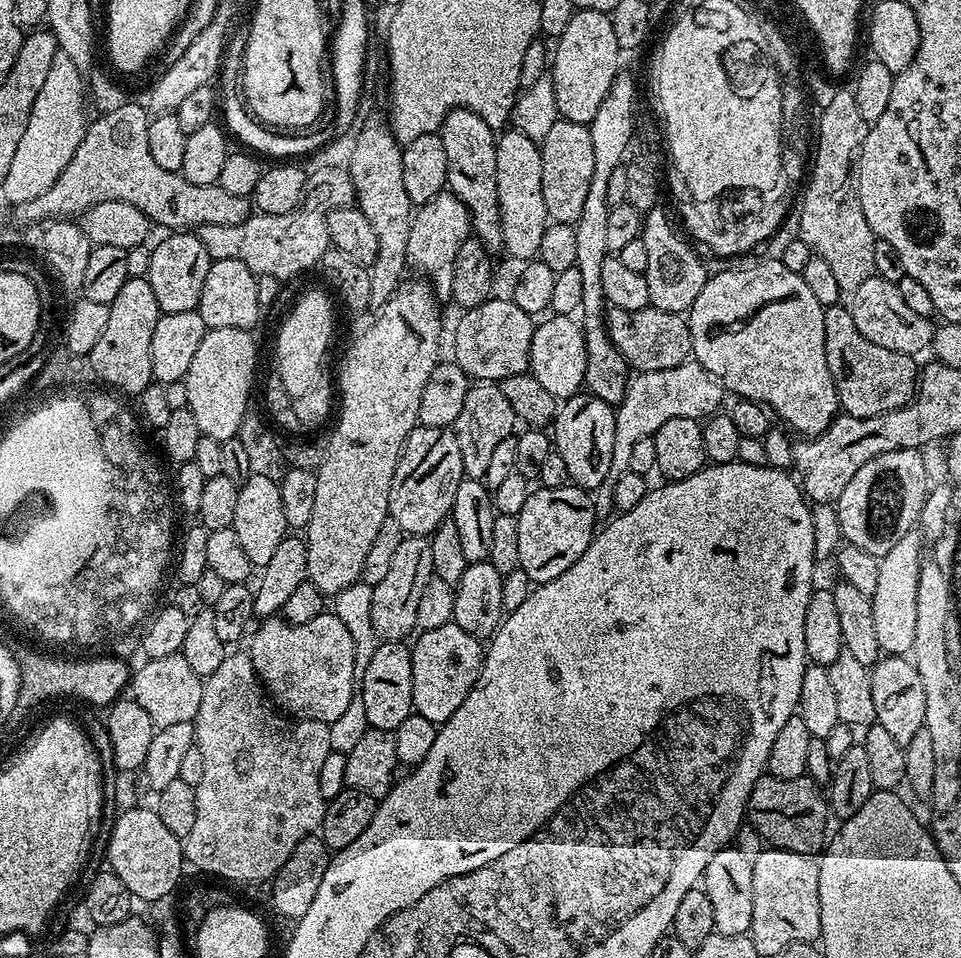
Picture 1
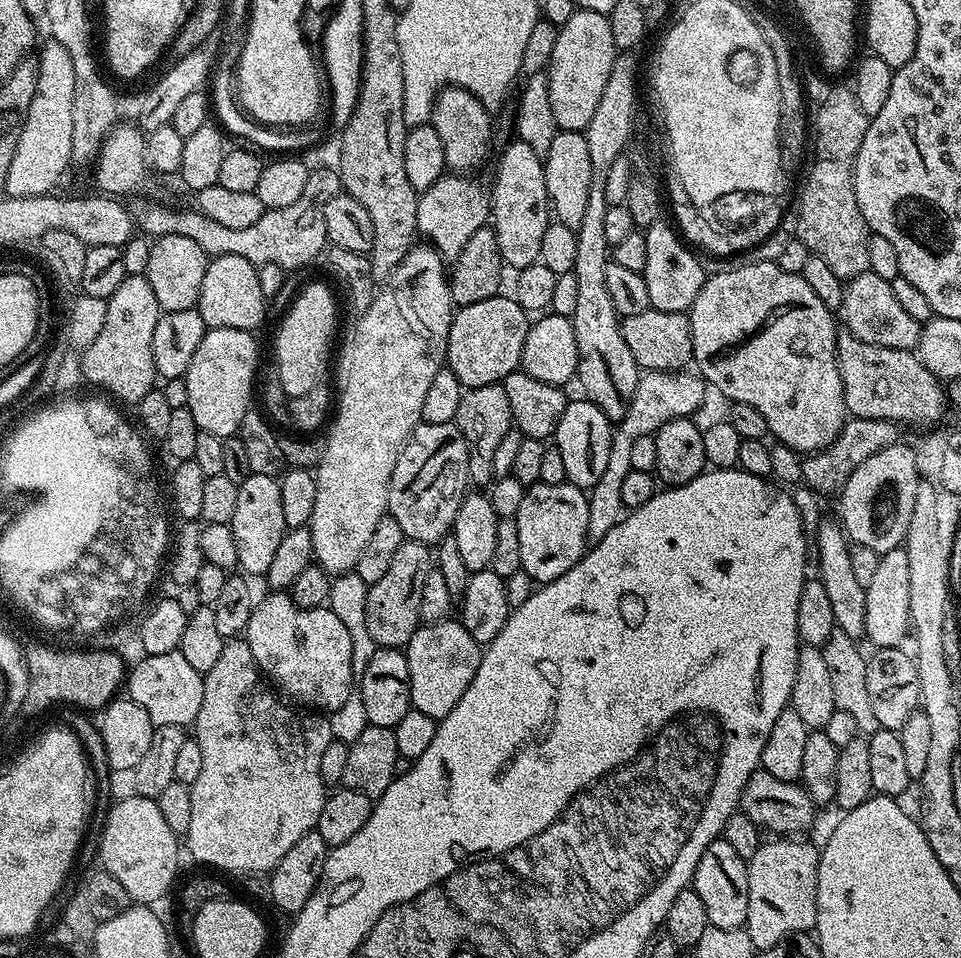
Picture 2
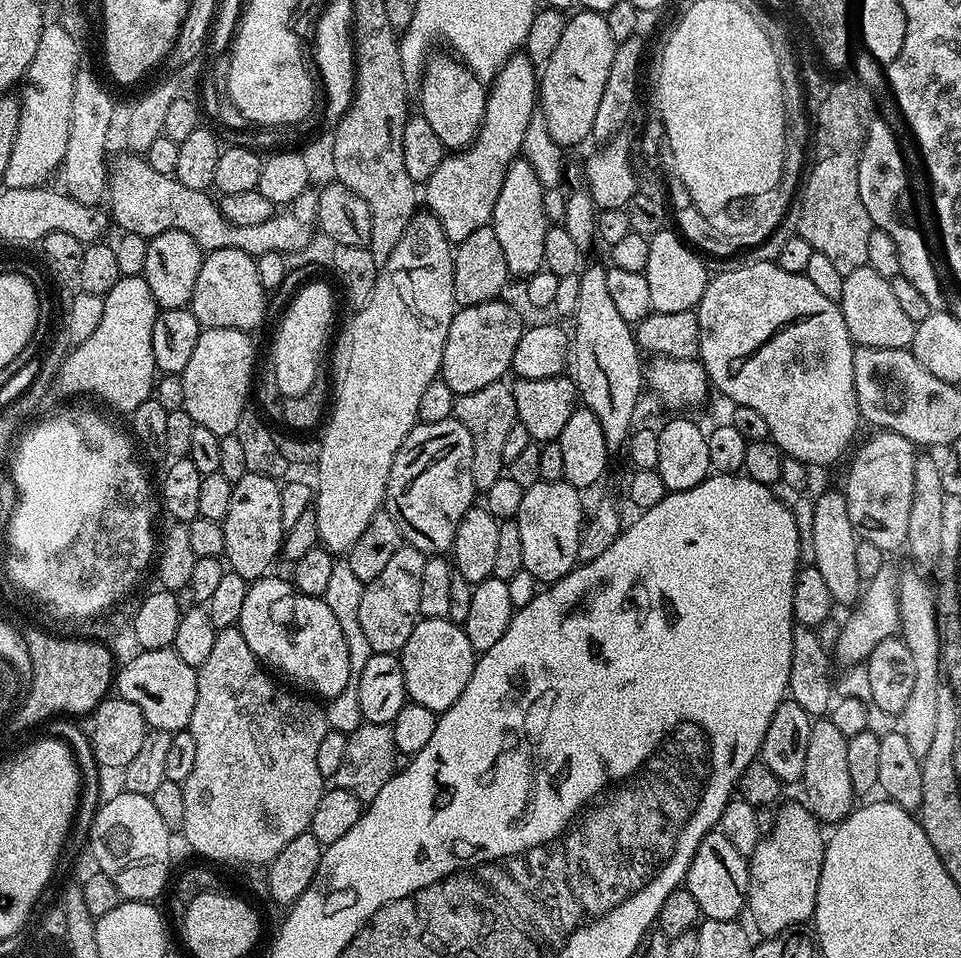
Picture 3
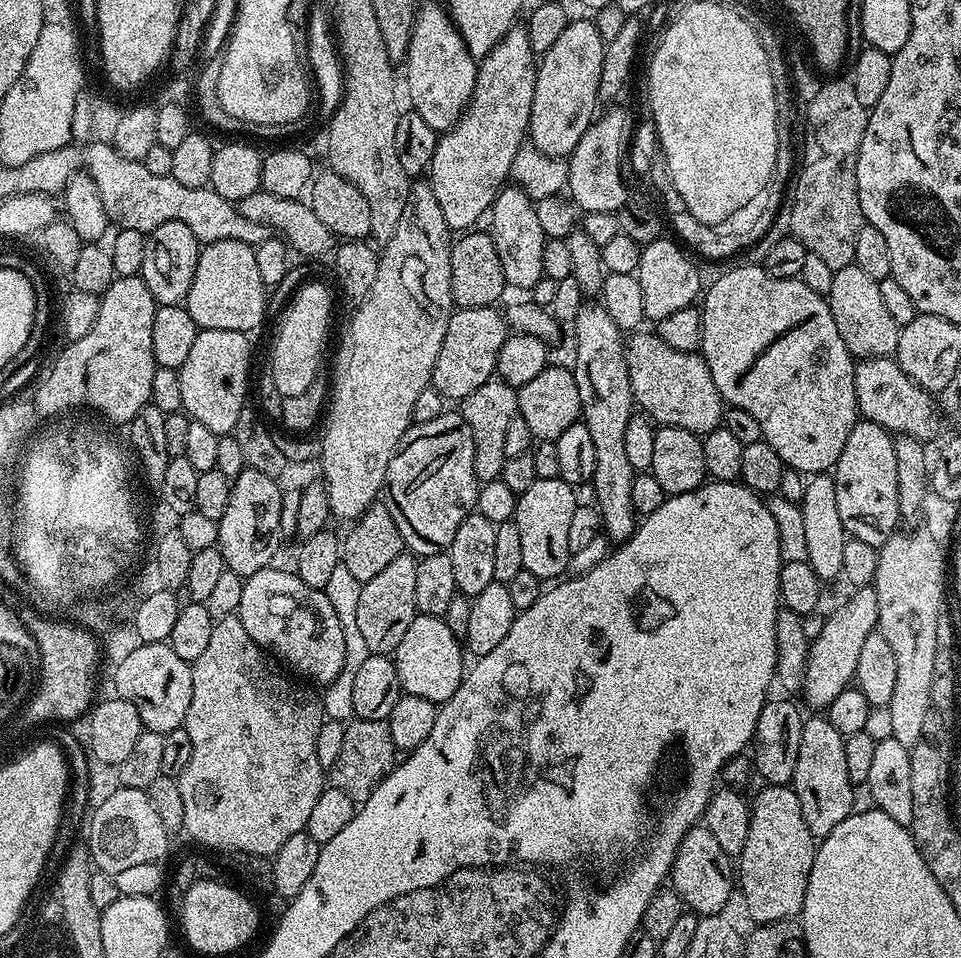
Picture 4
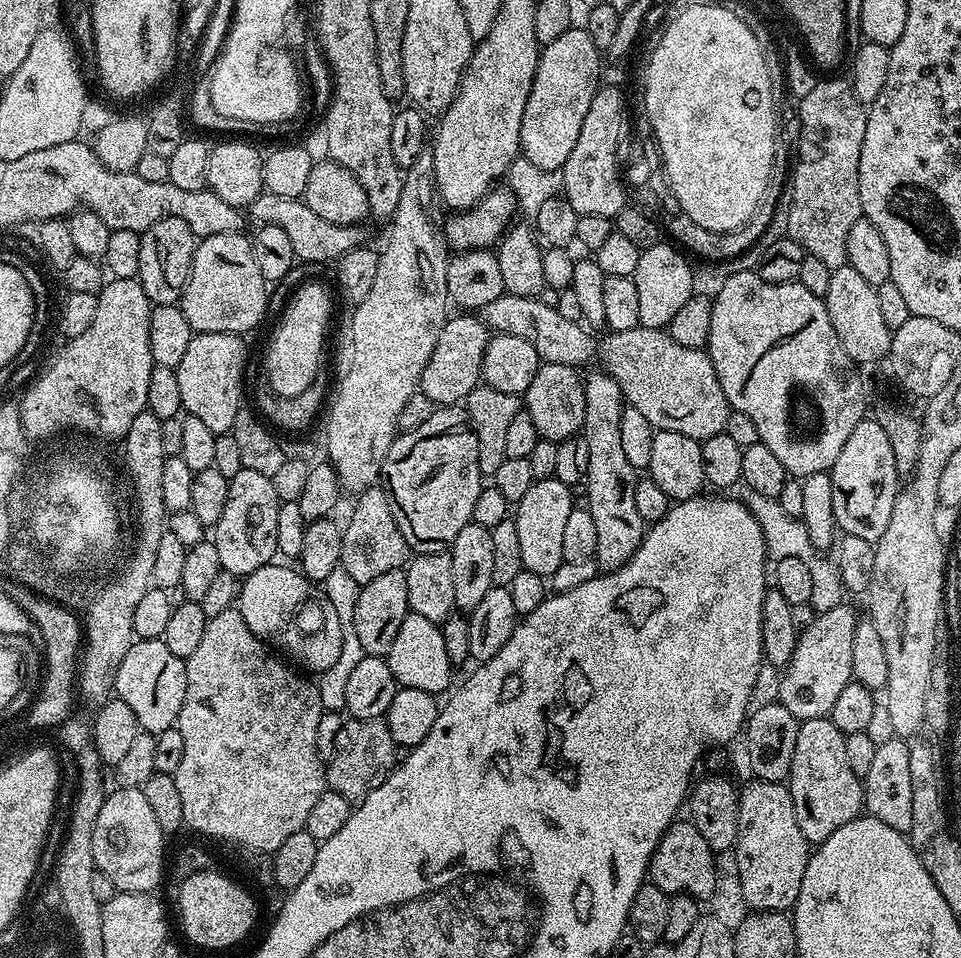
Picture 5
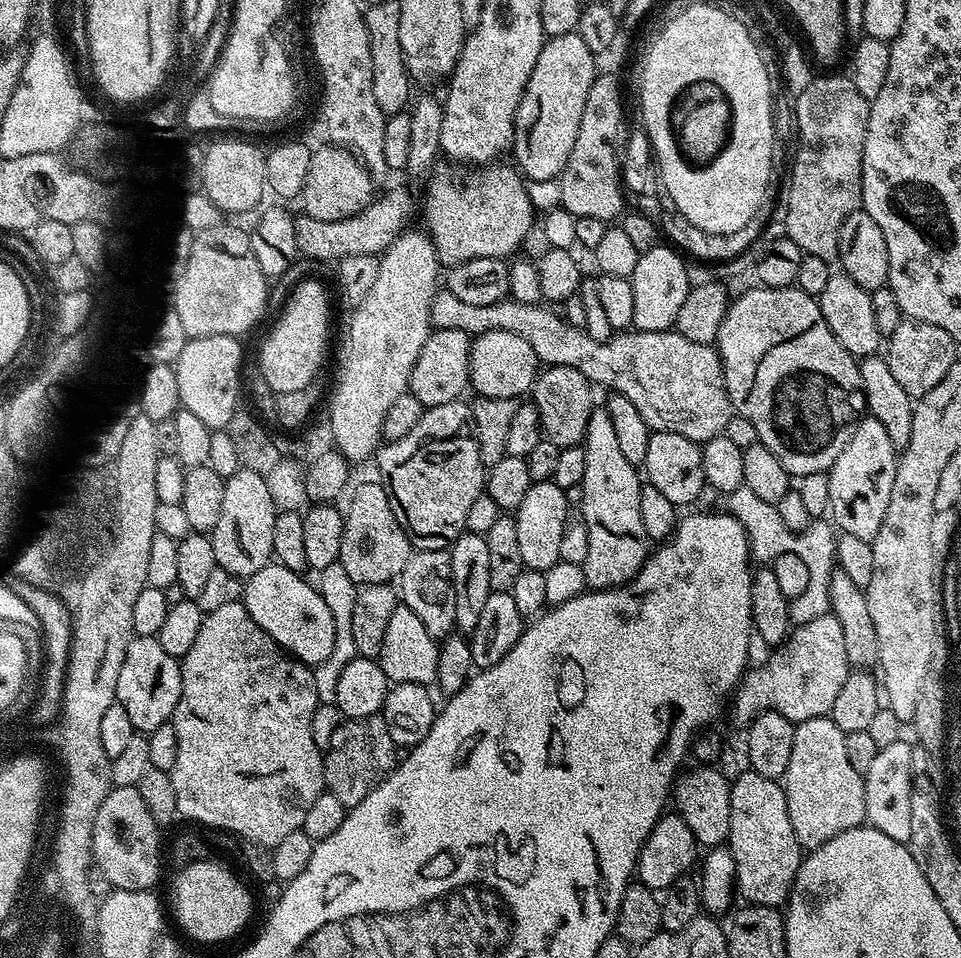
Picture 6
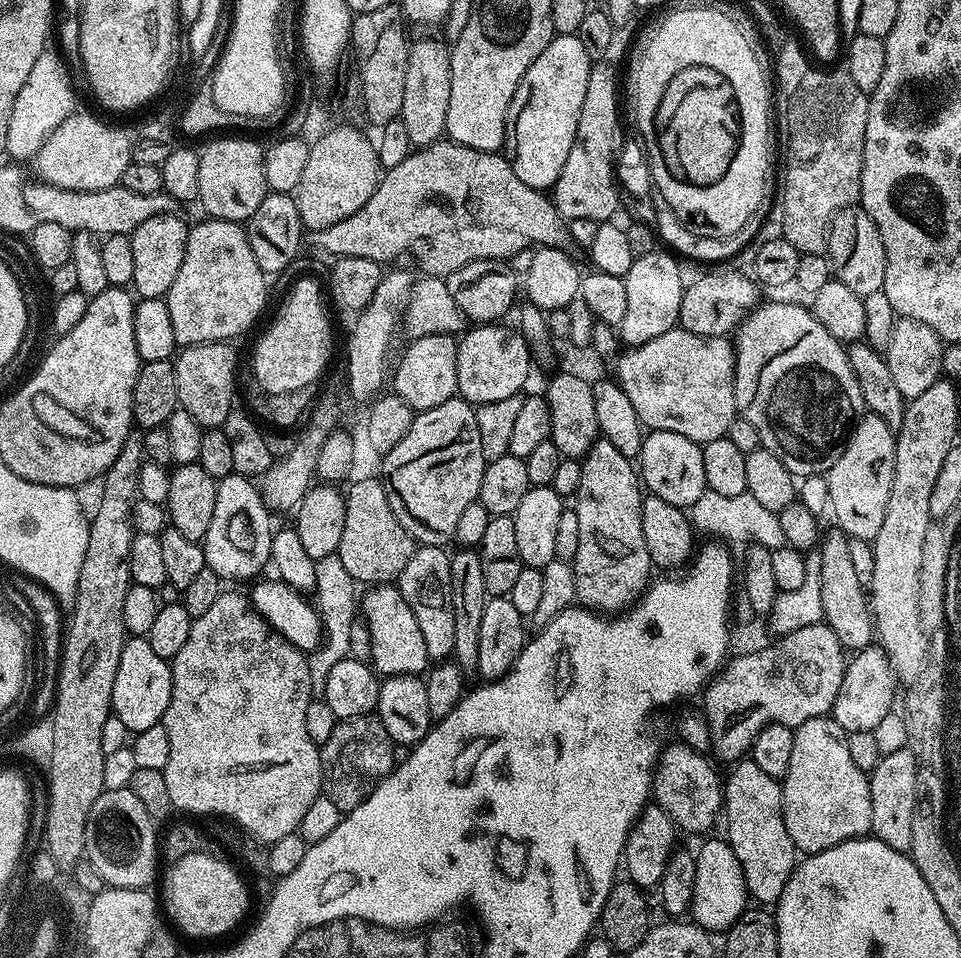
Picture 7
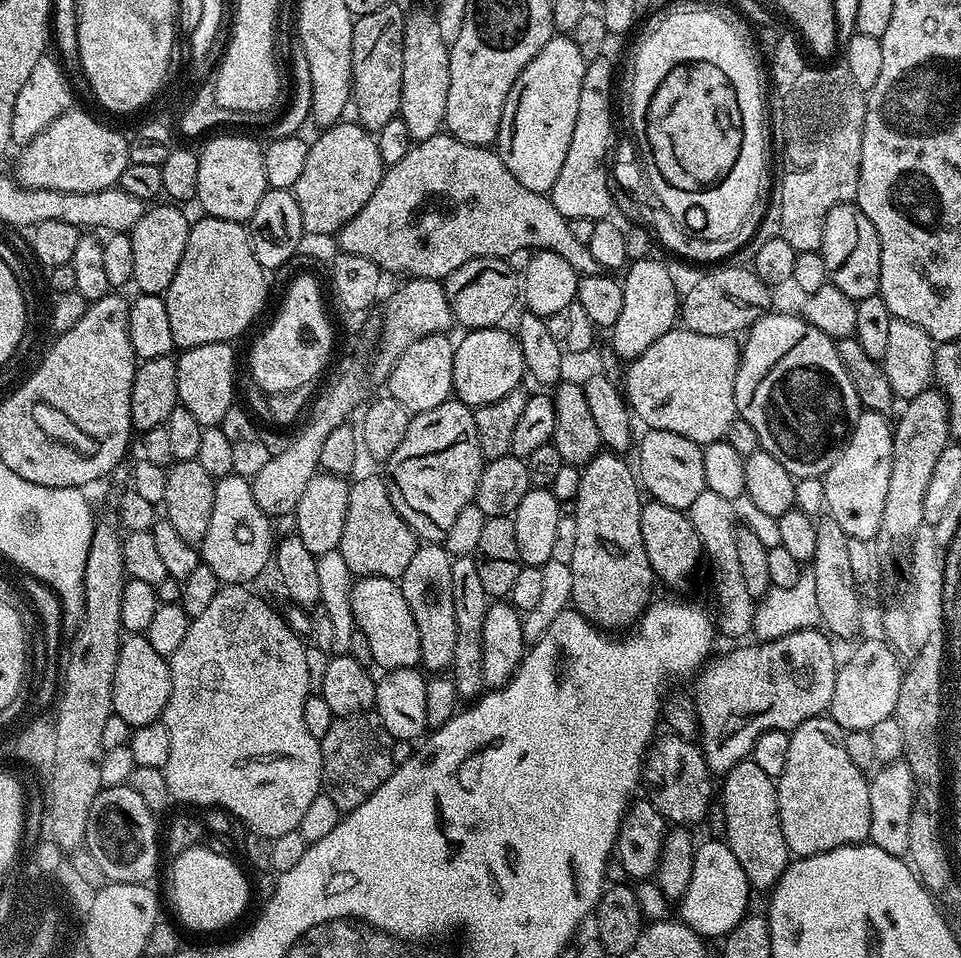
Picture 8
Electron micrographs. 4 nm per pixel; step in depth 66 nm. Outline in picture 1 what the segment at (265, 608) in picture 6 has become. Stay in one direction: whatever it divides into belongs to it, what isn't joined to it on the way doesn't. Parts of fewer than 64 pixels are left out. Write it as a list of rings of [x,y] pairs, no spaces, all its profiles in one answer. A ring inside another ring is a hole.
[[[328,610],[318,618],[310,618],[310,622],[301,624],[292,624],[283,618],[264,618],[259,624],[260,629],[251,633],[250,655],[267,695],[292,718],[316,719],[329,725],[334,718],[346,714],[346,706],[350,706],[350,698],[358,688],[354,682],[354,638],[350,638],[350,630],[346,630],[346,626],[342,626],[342,622],[338,622]]]

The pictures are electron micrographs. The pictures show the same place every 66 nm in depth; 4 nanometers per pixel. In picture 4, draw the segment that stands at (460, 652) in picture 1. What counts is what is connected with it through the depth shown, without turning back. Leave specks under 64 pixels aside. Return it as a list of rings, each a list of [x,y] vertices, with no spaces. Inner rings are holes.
[[[417,614],[414,622],[410,622],[409,628],[406,629],[406,638],[402,638],[402,642],[398,642],[394,653],[396,669],[398,670],[398,682],[402,685],[403,691],[433,702],[449,700],[452,697],[452,692],[458,690],[458,686],[460,685],[462,675],[462,667],[460,668],[460,648],[462,652],[461,637],[453,636],[450,626],[446,626],[444,617],[421,616]]]

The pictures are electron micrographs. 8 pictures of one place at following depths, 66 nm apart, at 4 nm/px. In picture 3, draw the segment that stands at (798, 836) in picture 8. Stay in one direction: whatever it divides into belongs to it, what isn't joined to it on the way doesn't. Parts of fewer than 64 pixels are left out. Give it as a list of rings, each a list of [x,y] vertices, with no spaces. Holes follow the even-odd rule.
[[[816,718],[812,720],[810,738],[806,742],[806,766],[804,767],[803,803],[817,821],[832,820],[839,822],[853,811],[854,793],[848,783],[846,770],[846,746],[848,737],[844,736],[831,718]]]

